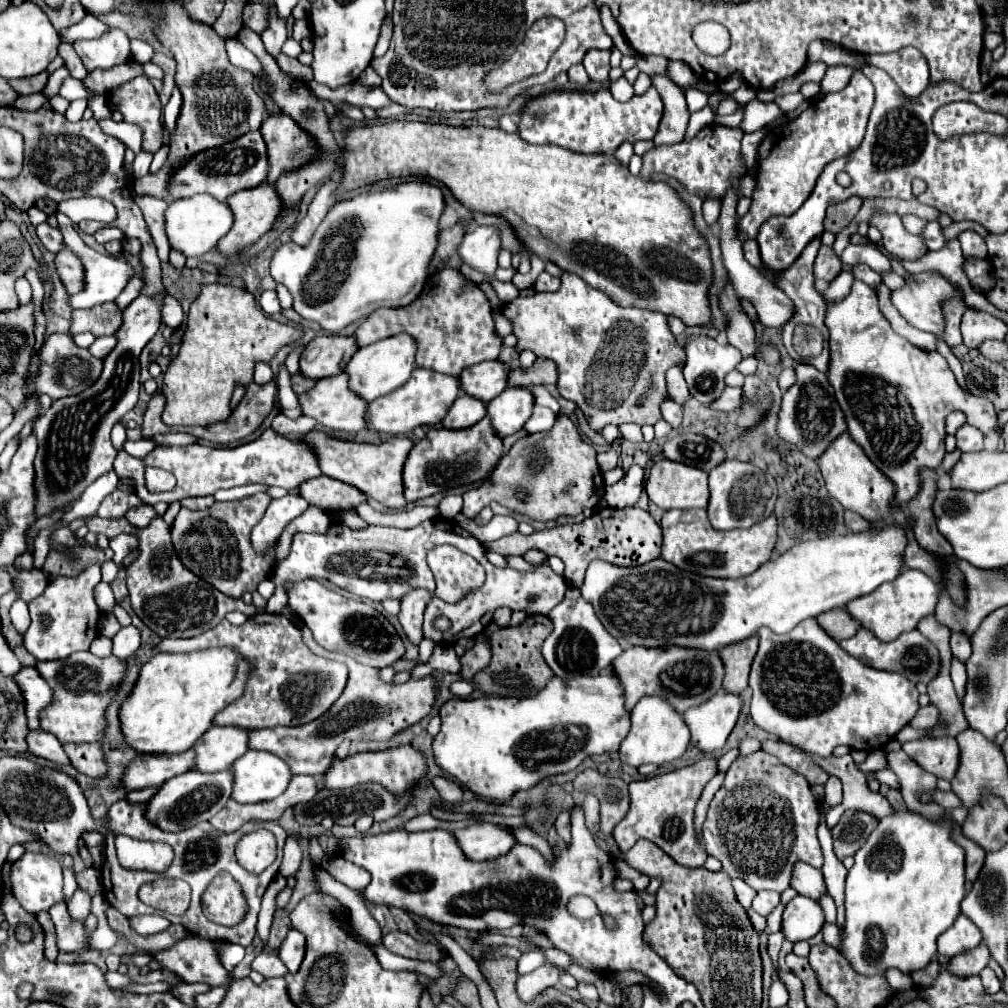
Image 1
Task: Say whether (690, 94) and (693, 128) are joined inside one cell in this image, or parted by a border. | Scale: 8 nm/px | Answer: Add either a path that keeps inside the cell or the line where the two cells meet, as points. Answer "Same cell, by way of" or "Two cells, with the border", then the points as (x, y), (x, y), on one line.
Two cells, with the border (690, 114), (698, 112), (708, 105)

